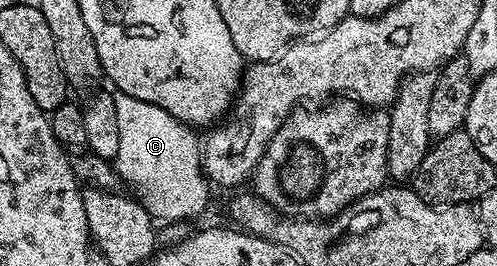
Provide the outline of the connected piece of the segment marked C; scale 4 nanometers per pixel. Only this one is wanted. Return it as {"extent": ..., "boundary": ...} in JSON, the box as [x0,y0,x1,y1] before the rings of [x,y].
{"extent":[112,92,211,221],"boundary":[[[119,92],[113,94],[113,99],[116,127],[120,127],[120,147],[116,147],[112,164],[119,178],[135,189],[133,192],[141,198],[151,218],[178,221],[181,217],[196,216],[205,207],[211,189],[202,172],[200,137],[194,134],[197,132],[168,115],[168,111],[144,103],[144,99],[132,99],[132,95]]]}

